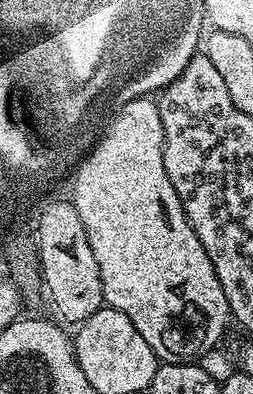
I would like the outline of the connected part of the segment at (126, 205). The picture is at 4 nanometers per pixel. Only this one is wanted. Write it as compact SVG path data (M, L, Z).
M151 97L132 100L122 107L105 125L102 133L95 142L95 146L84 155L82 161L75 167L76 179L72 182L70 200L78 208L78 216L82 216L82 228L86 228L86 240L90 240L90 248L94 251L94 260L98 260L98 276L102 276L102 292L107 305L118 312L126 312L130 316L130 324L142 332L142 340L150 344L157 359L161 363L196 364L201 361L207 350L212 350L224 338L228 330L228 322L232 318L232 309L228 306L226 292L222 292L222 284L218 284L218 276L214 276L214 264L210 264L210 256L206 256L206 248L202 248L202 240L190 228L186 220L186 212L182 208L182 200L178 200L178 192L174 192L174 184L170 184L170 176L166 176L164 163L164 133L162 132L162 116L158 112L156 102Z

